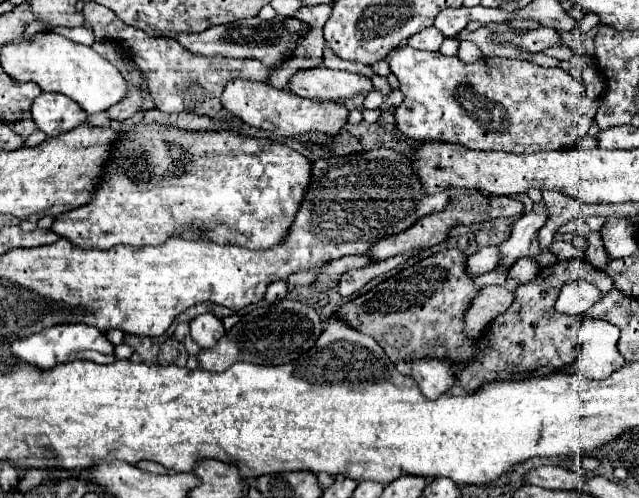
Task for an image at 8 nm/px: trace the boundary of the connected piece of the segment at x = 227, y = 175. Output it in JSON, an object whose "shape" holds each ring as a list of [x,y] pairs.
{"shape":[[[136,124],[136,126],[126,128],[124,138],[112,148],[112,158],[108,160],[104,170],[106,170],[106,174],[102,178],[100,188],[94,192],[92,202],[86,204],[86,206],[76,208],[72,212],[56,216],[56,220],[52,224],[52,230],[56,234],[60,234],[62,238],[68,238],[76,246],[108,250],[108,248],[118,246],[118,244],[160,246],[160,244],[166,242],[168,236],[184,236],[184,238],[194,238],[194,240],[198,240],[202,236],[208,236],[218,244],[236,244],[236,246],[244,246],[248,250],[262,250],[262,248],[278,246],[288,236],[288,230],[292,226],[292,218],[296,216],[296,210],[300,208],[300,202],[304,200],[306,188],[310,186],[312,162],[308,158],[304,158],[302,154],[298,154],[296,150],[292,150],[284,144],[278,144],[278,142],[264,140],[264,138],[242,138],[236,132],[212,132],[212,130],[210,132],[194,132],[194,130],[176,130],[176,128],[168,128],[168,126],[162,126],[162,124]]]}

